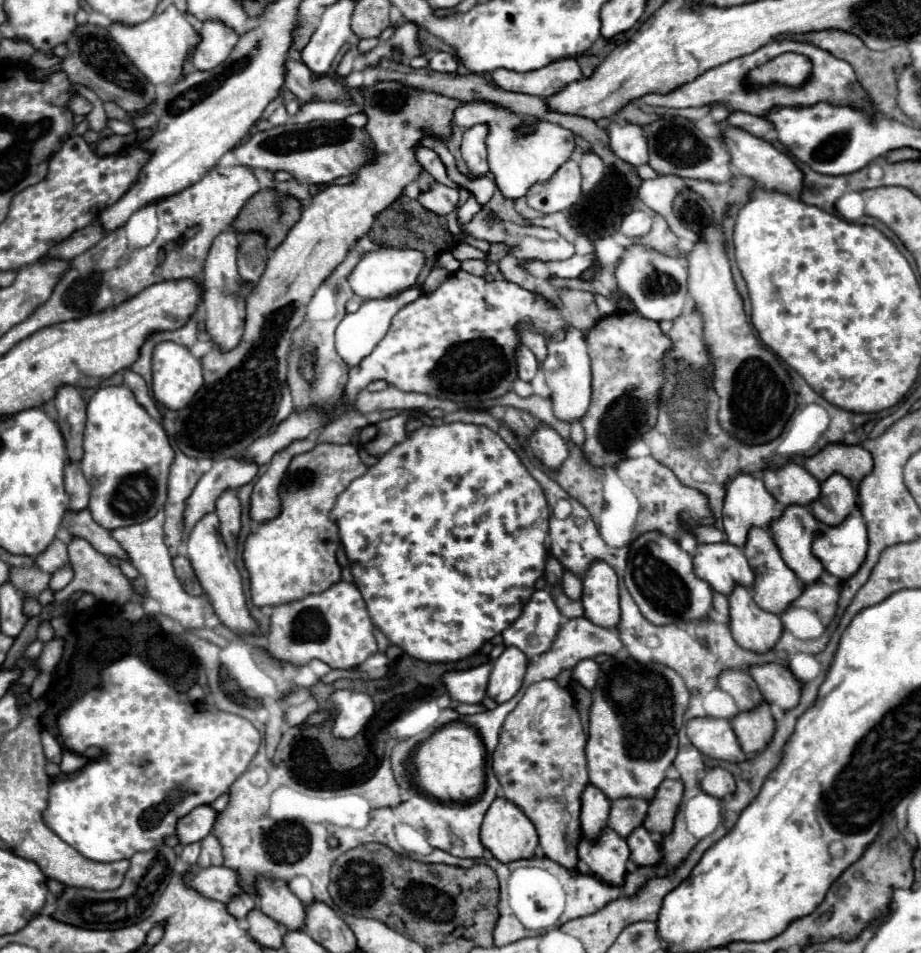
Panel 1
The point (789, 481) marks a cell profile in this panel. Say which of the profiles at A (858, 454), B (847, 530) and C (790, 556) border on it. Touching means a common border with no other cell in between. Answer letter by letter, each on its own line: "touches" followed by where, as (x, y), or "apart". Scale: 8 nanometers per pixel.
A: touches (809, 472)
B: apart
C: touches (796, 504)

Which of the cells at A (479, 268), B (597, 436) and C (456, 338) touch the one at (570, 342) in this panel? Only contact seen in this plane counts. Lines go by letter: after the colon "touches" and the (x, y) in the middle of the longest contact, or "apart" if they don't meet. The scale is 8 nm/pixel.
A: apart
B: touches (591, 376)
C: touches (558, 339)

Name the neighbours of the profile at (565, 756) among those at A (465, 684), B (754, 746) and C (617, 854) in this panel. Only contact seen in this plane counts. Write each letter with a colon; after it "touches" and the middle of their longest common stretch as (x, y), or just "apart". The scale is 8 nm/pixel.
A: apart
B: apart
C: touches (577, 845)

